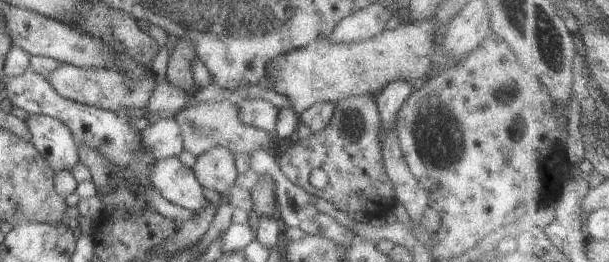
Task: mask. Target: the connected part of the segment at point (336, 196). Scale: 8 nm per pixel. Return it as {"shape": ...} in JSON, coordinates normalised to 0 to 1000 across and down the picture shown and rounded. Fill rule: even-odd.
{"shape":[[[612,363],[575,366],[553,385],[539,477],[534,477],[532,492],[525,492],[524,504],[506,508],[506,527],[496,534],[484,531],[470,565],[455,618],[460,653],[483,706],[488,706],[493,721],[499,721],[502,737],[516,752],[527,752],[532,767],[545,775],[552,798],[575,821],[578,836],[594,828],[596,836],[606,840],[617,828],[632,828],[649,775],[644,691],[637,683],[637,668],[631,653],[631,622],[627,622],[627,496],[621,485],[619,416],[614,374],[616,366]],[[519,637],[530,645],[539,683],[558,683],[558,691],[535,691],[532,718],[516,718],[506,691],[506,668]]]}

